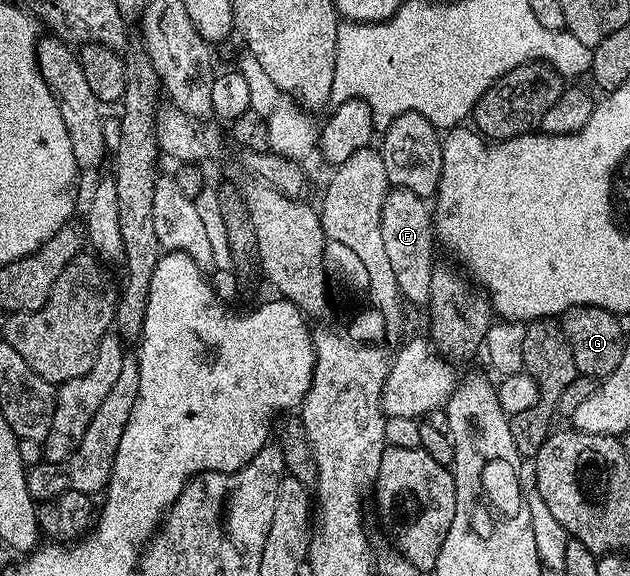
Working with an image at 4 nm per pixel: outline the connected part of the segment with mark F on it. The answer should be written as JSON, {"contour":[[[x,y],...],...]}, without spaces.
{"contour":[[[393,187],[387,191],[381,207],[380,234],[403,299],[407,303],[425,305],[430,297],[431,270],[434,265],[432,250],[436,248],[432,214],[425,199],[403,188]]]}

